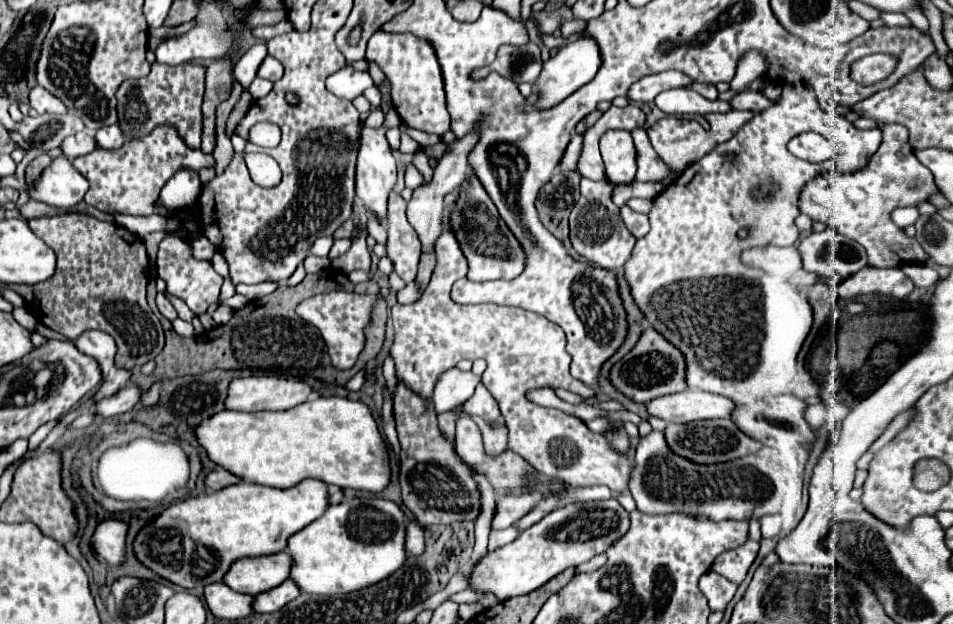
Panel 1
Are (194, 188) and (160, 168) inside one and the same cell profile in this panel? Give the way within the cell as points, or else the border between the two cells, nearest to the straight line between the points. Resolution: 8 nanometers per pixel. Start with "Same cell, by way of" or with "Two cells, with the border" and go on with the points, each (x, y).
Two cells, with the border (166, 216), (167, 211), (155, 205), (162, 188), (182, 168), (188, 167), (199, 171)

